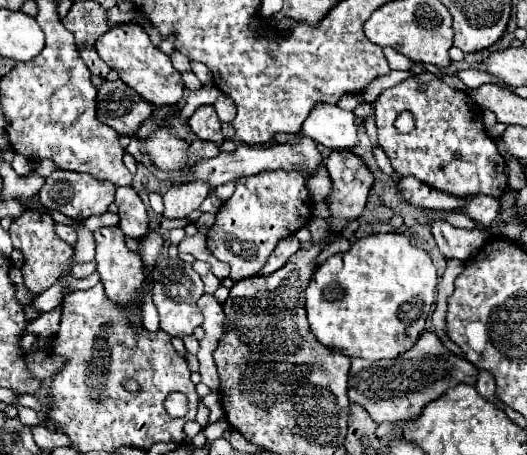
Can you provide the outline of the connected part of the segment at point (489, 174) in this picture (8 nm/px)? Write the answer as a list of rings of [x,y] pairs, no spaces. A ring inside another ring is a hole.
[[[410,76],[398,86],[384,90],[374,102],[374,112],[380,146],[398,176],[414,176],[430,188],[458,198],[478,194],[500,198],[508,188],[506,160],[486,134],[482,110],[470,96],[446,86],[438,76]],[[402,110],[410,110],[416,118],[416,126],[410,134],[400,134],[394,128],[394,120]]]

